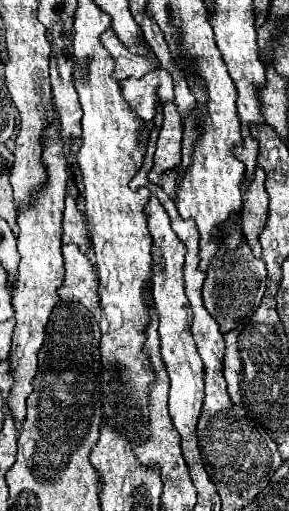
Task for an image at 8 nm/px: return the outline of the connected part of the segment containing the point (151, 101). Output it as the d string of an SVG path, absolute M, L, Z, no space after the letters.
M156 69L146 73L142 79L128 77L122 81L124 99L132 105L132 111L142 119L150 121L156 115L156 105L164 101L174 101L172 77L166 69Z

